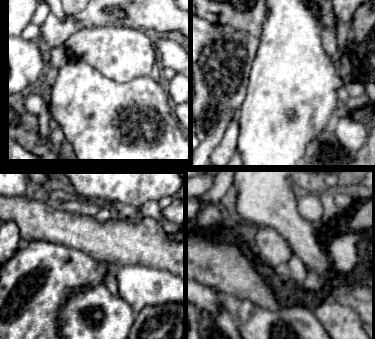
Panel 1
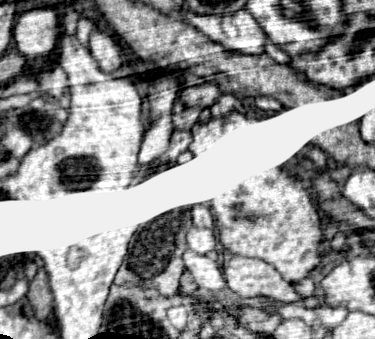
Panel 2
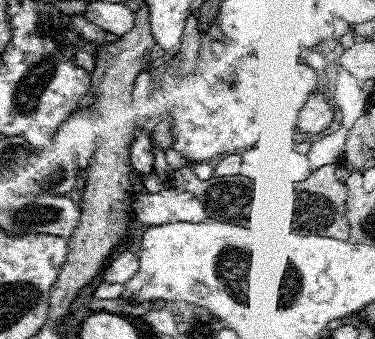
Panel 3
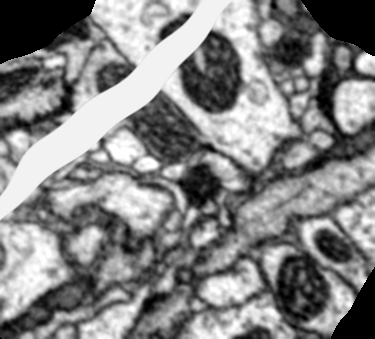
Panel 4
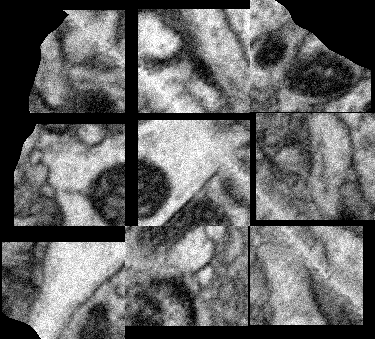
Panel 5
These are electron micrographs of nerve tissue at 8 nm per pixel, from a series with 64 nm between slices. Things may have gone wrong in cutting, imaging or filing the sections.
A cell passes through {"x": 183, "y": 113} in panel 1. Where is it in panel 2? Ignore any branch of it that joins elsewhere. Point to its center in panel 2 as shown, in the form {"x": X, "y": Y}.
{"x": 202, "y": 217}

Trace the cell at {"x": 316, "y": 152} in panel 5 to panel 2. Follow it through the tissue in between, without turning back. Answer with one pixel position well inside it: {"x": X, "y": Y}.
{"x": 239, "y": 32}

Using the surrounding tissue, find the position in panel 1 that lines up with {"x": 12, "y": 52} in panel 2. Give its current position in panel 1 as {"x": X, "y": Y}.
{"x": 361, "y": 233}

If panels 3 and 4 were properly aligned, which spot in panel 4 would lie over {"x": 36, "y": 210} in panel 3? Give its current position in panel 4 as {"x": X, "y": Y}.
{"x": 339, "y": 255}

